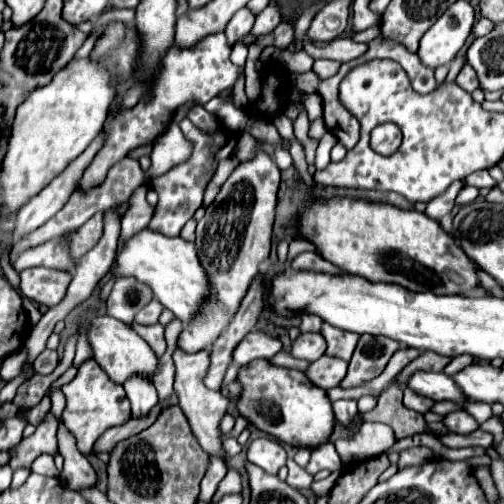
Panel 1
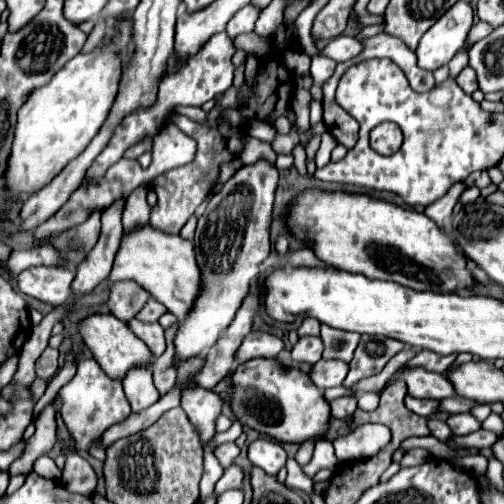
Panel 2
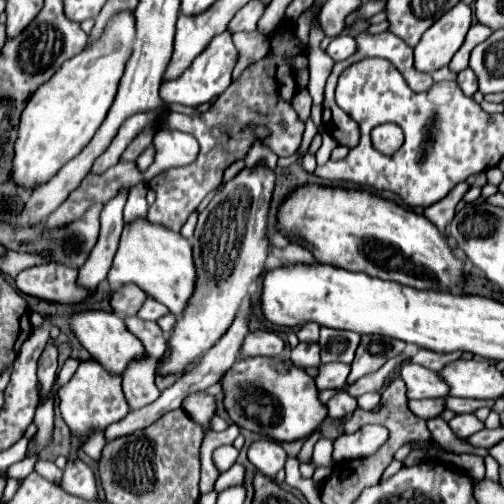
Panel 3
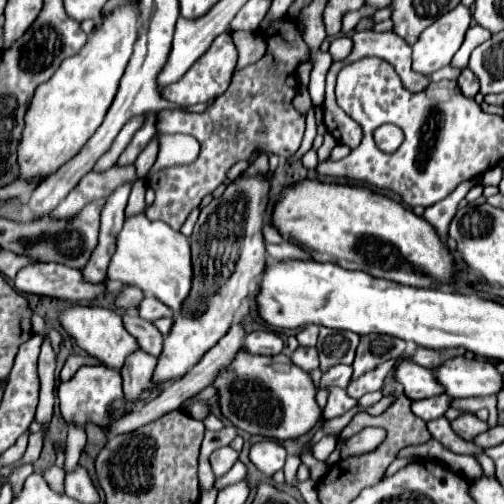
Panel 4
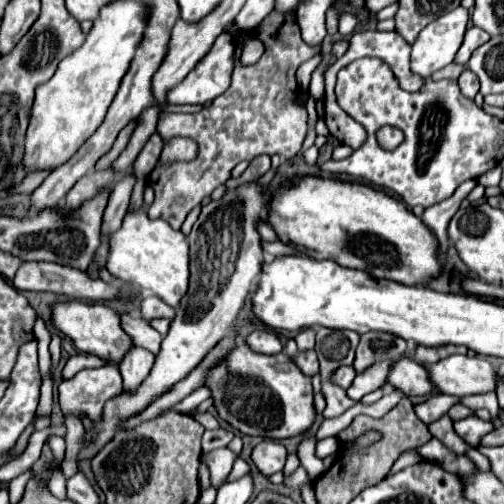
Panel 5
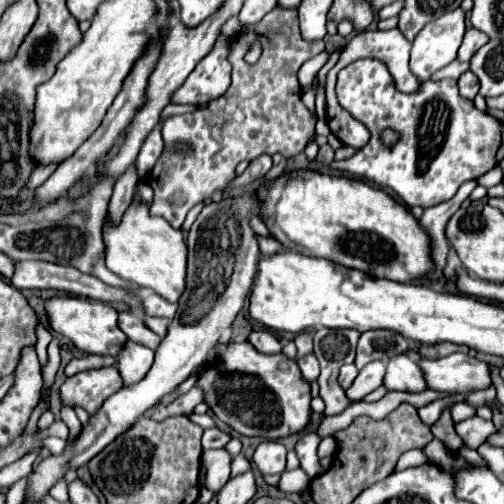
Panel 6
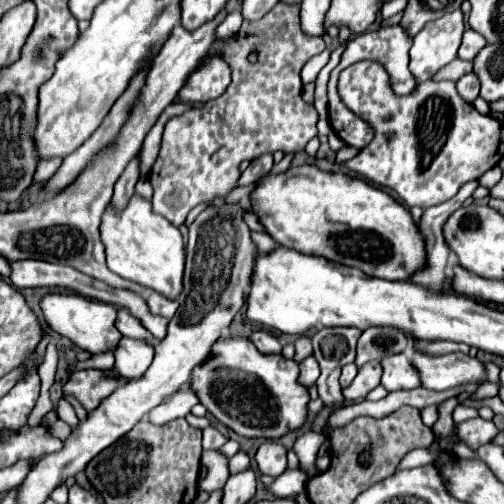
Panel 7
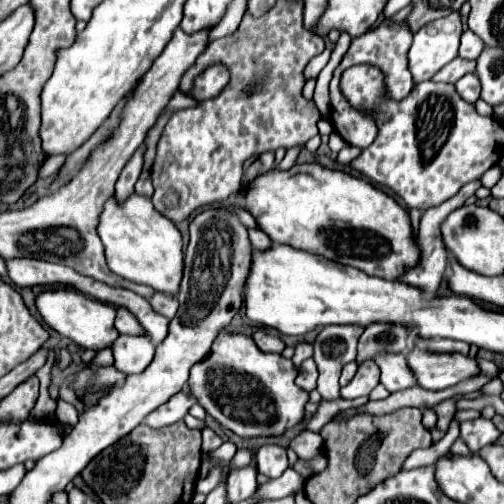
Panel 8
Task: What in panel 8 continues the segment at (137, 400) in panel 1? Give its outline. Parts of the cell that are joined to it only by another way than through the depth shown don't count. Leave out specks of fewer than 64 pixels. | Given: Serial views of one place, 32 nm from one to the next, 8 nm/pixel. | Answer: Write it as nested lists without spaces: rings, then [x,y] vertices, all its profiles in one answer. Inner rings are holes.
[[[120,334],[112,342],[114,350],[114,364],[124,374],[138,374],[154,358],[154,344],[148,336],[124,336]]]

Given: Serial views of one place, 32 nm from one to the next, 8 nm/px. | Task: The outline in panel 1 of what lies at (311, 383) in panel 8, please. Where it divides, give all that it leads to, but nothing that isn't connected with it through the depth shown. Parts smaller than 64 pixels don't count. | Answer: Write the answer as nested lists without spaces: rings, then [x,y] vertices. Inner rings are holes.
[[[300,334],[292,344],[292,356],[312,362],[318,360],[326,350],[326,342],[320,334]]]

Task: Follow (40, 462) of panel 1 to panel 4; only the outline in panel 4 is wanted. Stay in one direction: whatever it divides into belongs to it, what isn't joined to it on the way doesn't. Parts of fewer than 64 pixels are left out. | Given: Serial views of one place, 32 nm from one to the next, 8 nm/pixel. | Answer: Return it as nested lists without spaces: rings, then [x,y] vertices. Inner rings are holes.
[[[48,466],[44,472],[42,472],[44,480],[48,482],[48,486],[56,492],[62,492],[64,494],[64,470],[58,468],[58,466]]]

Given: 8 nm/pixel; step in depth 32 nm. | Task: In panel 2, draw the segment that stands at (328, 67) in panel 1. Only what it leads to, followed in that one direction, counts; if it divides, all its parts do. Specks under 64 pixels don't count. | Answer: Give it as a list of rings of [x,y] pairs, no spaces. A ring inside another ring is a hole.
[[[320,52],[316,56],[312,56],[312,64],[310,64],[310,76],[312,76],[312,82],[314,86],[322,86],[334,72],[336,68],[336,62],[332,58],[326,58],[322,56]]]

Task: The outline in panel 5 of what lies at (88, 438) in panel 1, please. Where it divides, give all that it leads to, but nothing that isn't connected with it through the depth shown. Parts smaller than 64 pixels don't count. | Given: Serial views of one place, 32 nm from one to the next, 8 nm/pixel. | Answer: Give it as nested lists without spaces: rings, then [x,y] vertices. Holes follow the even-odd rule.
[[[114,364],[80,370],[74,378],[64,380],[58,388],[62,412],[72,412],[76,416],[86,412],[90,420],[100,420],[106,400],[120,394],[120,388],[122,376]]]

